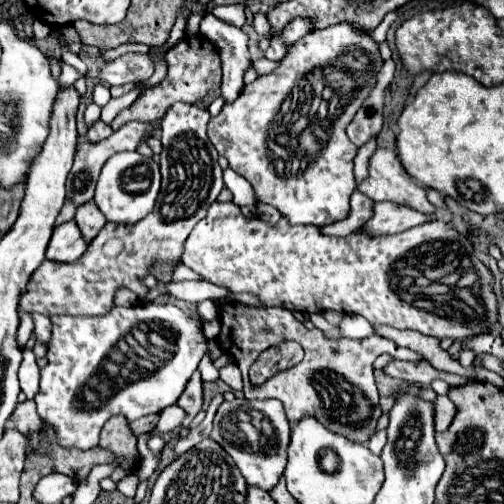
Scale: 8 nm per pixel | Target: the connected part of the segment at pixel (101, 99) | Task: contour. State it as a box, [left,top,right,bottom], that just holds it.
[92,84,110,106]

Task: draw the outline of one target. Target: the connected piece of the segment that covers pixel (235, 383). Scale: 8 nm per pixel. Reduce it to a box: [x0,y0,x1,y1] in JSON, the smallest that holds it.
[220,364,242,390]

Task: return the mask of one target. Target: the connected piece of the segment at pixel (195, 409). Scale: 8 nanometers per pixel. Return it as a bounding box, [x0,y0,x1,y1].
[178,372,202,428]

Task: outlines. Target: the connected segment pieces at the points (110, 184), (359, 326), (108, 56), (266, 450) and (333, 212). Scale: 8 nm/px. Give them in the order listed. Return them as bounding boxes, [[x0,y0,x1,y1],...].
[[94,152,160,224],[338,314,376,338],[102,44,150,60],[212,400,291,490],[208,22,384,226]]

